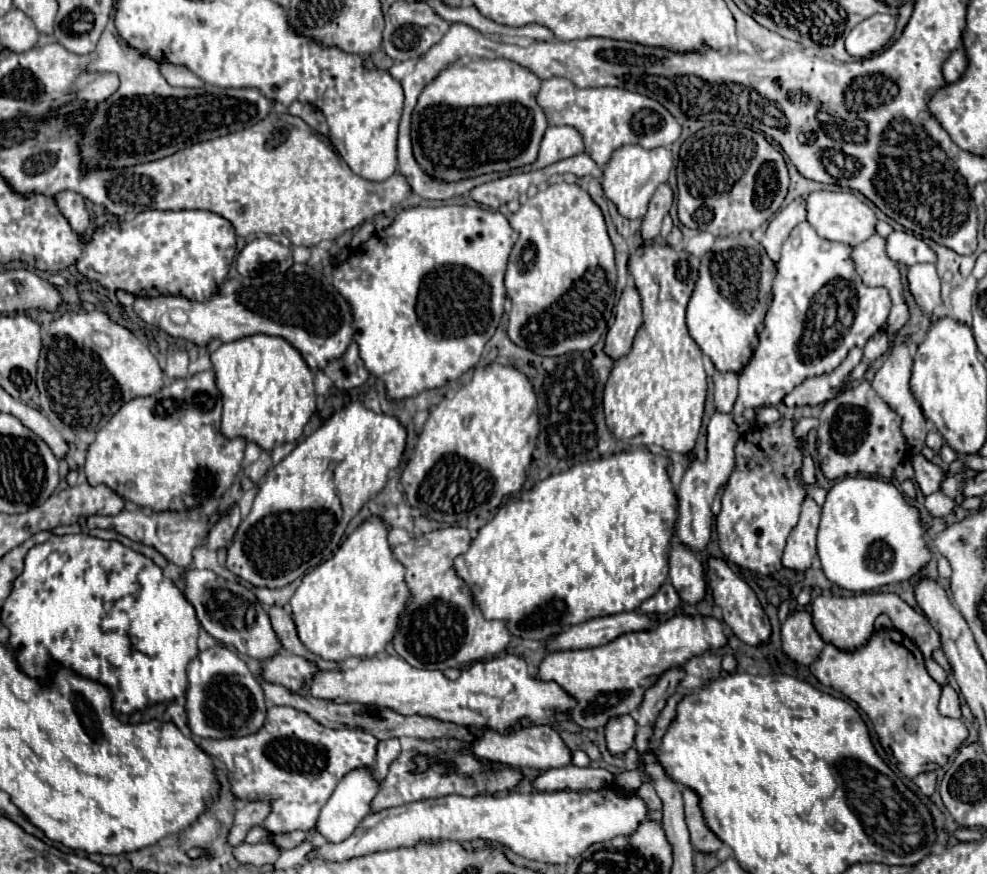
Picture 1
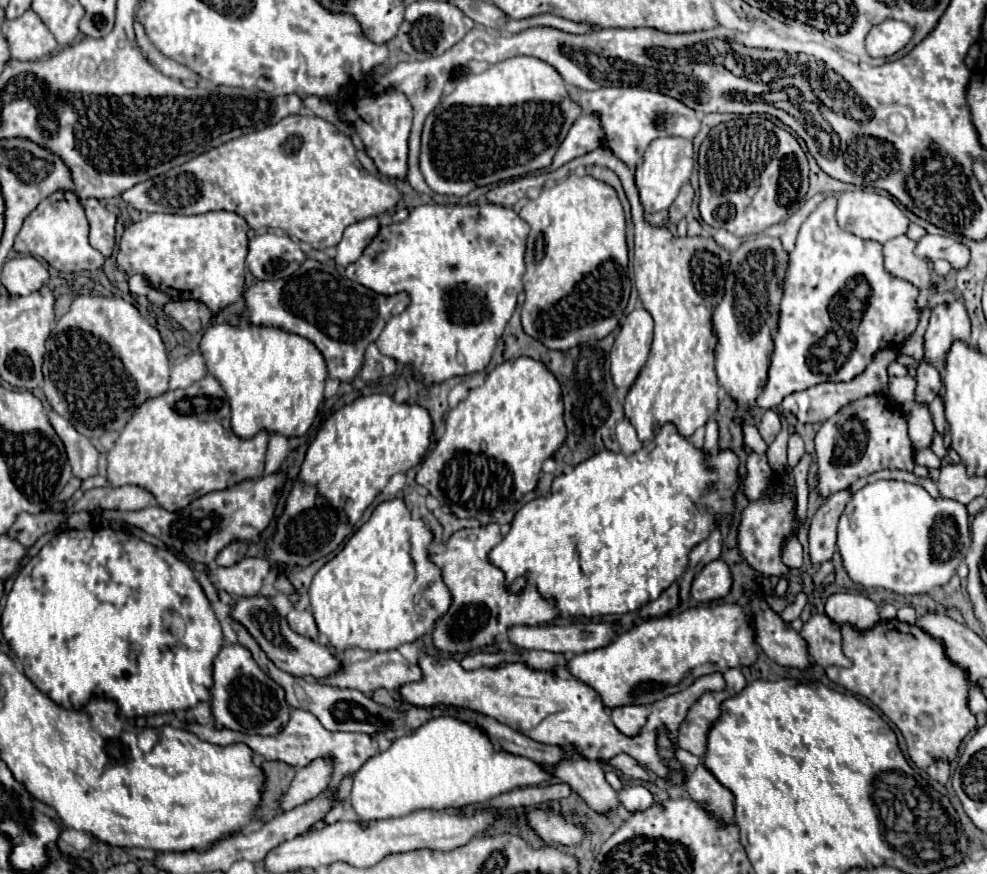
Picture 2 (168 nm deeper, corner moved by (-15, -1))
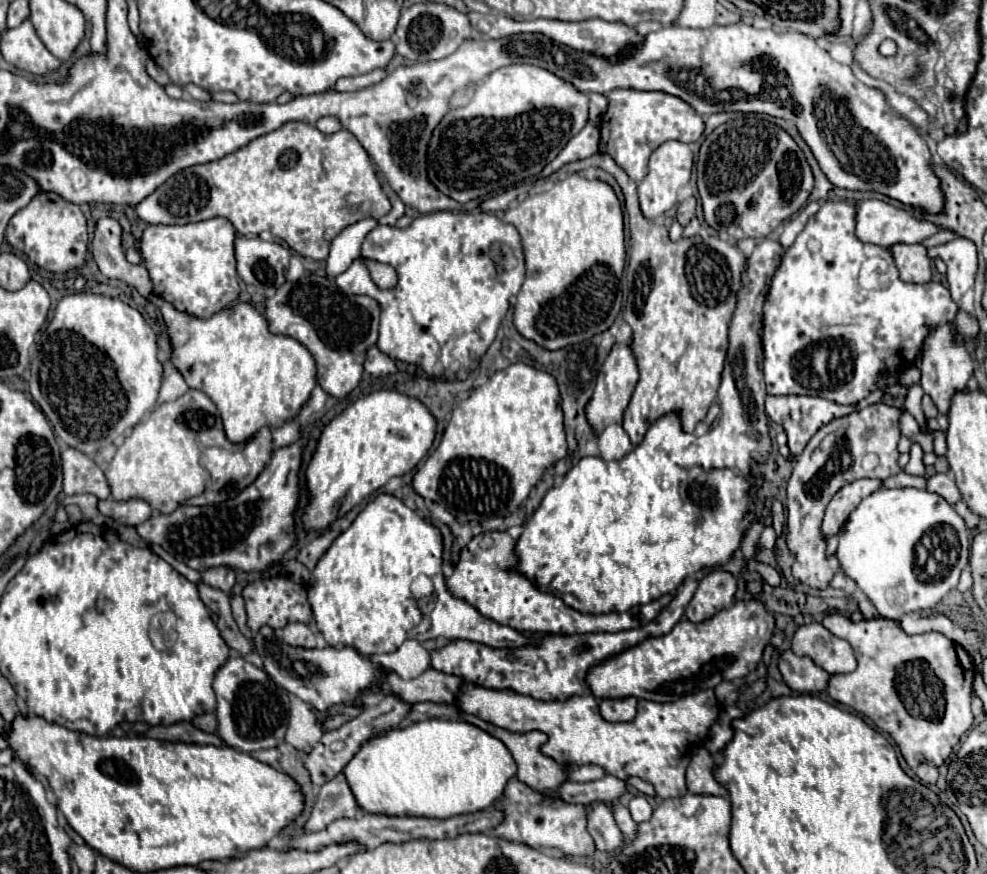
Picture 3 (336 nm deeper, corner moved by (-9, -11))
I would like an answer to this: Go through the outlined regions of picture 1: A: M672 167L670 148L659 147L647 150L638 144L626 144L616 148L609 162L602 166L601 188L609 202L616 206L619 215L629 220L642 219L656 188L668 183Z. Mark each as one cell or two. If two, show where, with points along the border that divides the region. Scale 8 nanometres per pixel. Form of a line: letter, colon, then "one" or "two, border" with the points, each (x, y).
A: one

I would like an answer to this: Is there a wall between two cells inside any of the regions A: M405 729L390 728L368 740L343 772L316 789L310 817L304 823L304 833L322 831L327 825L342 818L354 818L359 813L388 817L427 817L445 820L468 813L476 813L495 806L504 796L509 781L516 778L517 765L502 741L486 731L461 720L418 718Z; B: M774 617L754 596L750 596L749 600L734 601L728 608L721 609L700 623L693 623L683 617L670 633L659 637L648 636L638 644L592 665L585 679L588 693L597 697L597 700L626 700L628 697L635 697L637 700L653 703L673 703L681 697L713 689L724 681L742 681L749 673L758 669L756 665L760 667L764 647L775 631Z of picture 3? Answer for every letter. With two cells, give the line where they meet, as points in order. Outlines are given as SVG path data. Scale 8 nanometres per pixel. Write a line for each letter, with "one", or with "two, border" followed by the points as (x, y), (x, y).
A: two, border (343, 772), (345, 781), (360, 812)
B: one

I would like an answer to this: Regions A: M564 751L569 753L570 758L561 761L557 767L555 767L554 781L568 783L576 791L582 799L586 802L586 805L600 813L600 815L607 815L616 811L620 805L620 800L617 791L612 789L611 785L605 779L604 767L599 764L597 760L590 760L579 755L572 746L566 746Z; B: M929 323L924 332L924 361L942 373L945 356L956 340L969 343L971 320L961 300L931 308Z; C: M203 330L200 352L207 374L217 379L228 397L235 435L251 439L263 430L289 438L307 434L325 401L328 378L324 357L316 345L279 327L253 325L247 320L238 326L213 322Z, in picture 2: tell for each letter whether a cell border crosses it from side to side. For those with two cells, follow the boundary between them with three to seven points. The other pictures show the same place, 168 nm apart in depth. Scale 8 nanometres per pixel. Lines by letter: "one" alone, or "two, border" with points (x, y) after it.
A: one
B: one
C: one

